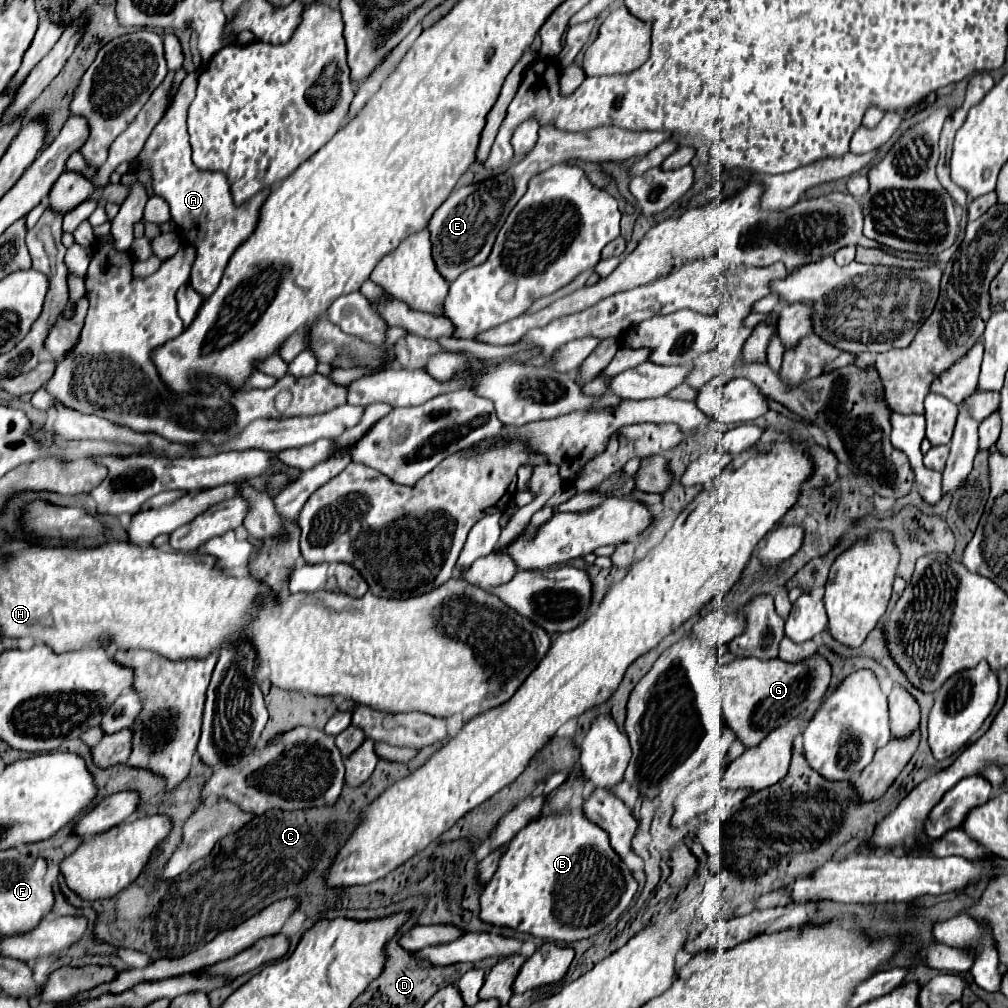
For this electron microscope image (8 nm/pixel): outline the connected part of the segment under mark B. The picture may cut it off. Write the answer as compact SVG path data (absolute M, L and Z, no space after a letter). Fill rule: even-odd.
M581 809L565 815L537 817L509 841L507 853L501 857L493 879L481 893L481 919L485 923L531 933L541 939L571 943L577 939L587 939L615 923L633 901L637 887L637 879L629 867L623 863L617 851L611 849L607 833L593 825Z

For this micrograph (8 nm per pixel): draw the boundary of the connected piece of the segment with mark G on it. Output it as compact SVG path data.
M815 653L813 657L807 657L805 661L799 661L797 665L789 665L787 661L781 661L779 657L775 657L775 661L743 657L725 665L721 675L725 679L723 719L735 731L737 739L745 743L745 747L753 747L767 733L791 721L793 711L795 711L795 717L799 717L807 707L823 699L831 683L831 665L821 653Z

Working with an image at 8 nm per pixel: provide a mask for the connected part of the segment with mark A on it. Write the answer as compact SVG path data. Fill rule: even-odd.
M195 71L182 81L165 115L149 135L145 149L129 163L129 171L137 173L141 169L147 169L151 173L153 191L157 191L157 195L169 203L171 219L179 225L183 241L197 247L197 259L193 263L189 283L197 293L209 297L217 289L231 253L255 229L259 207L269 195L269 189L263 189L261 193L251 197L245 205L235 207L227 177L213 171L201 171L193 165L189 133L187 133L187 109L195 97L197 80L198 74Z

